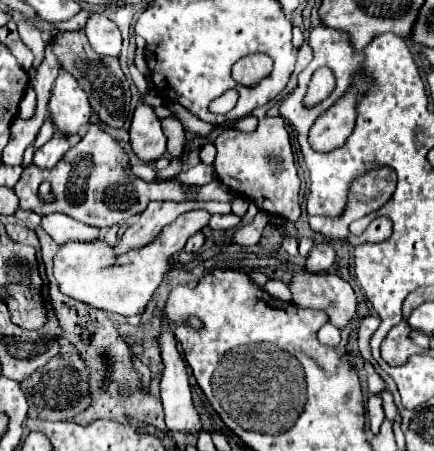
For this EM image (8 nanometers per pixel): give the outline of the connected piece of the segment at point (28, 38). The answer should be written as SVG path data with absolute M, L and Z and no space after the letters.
M22 20L17 23L18 33L26 46L33 52L34 60L28 70L30 77L35 74L35 68L41 64L44 58L45 41L40 31L30 20Z

